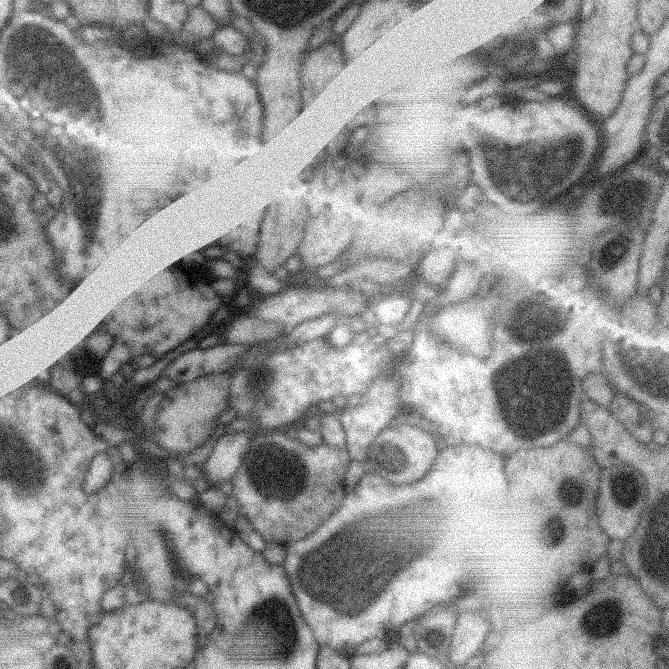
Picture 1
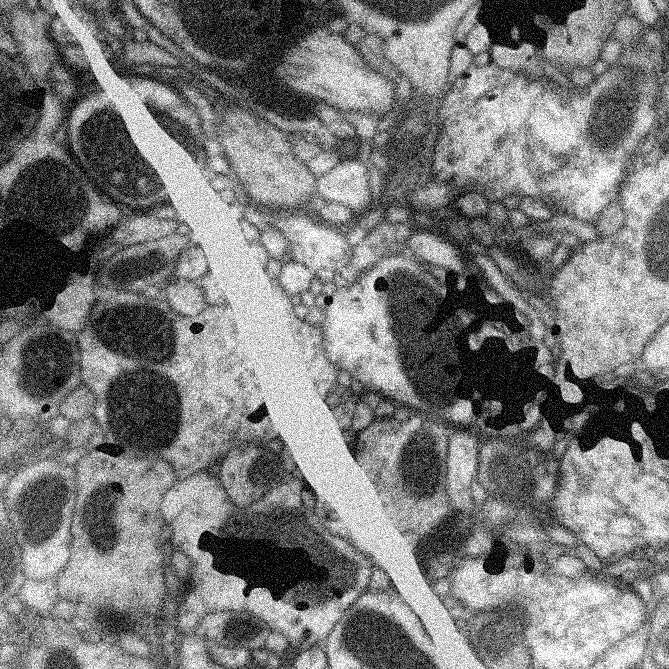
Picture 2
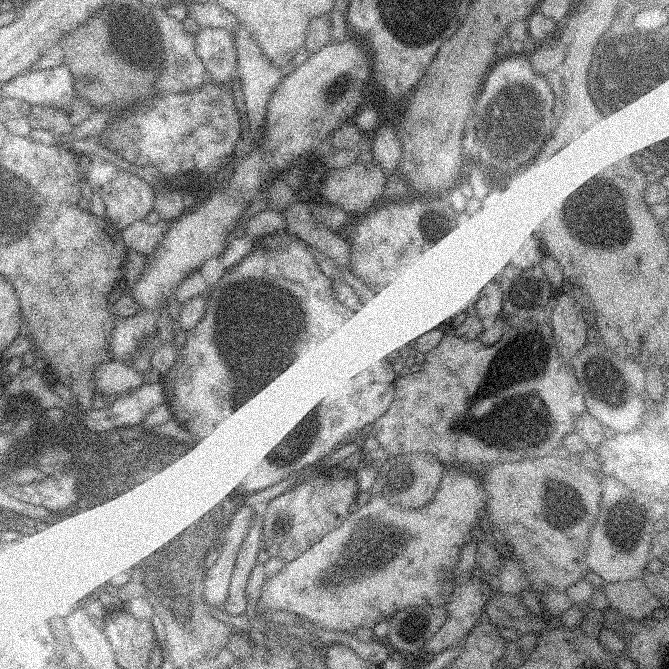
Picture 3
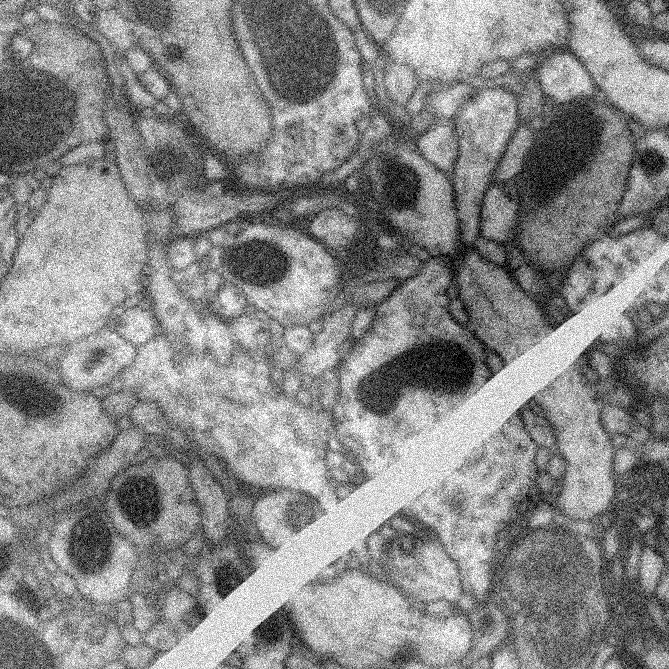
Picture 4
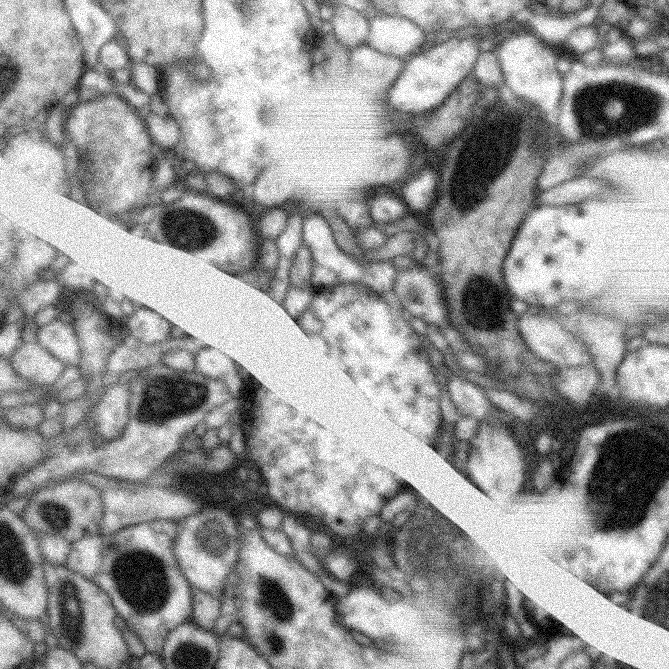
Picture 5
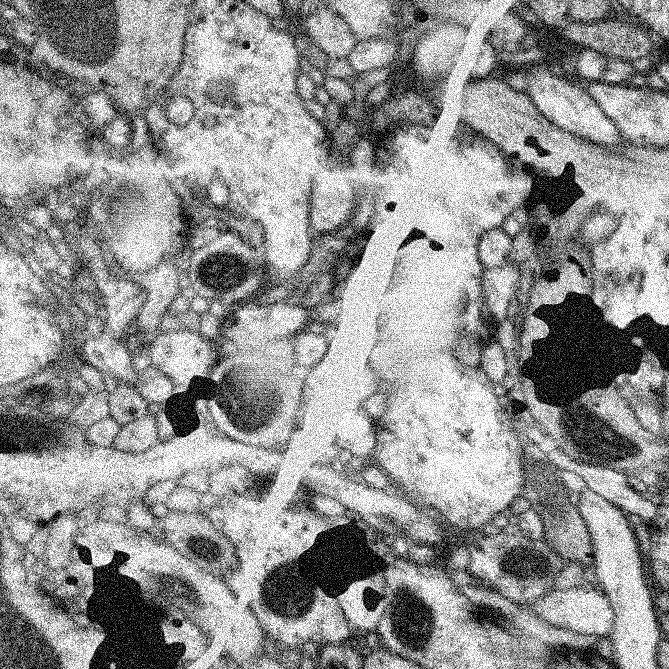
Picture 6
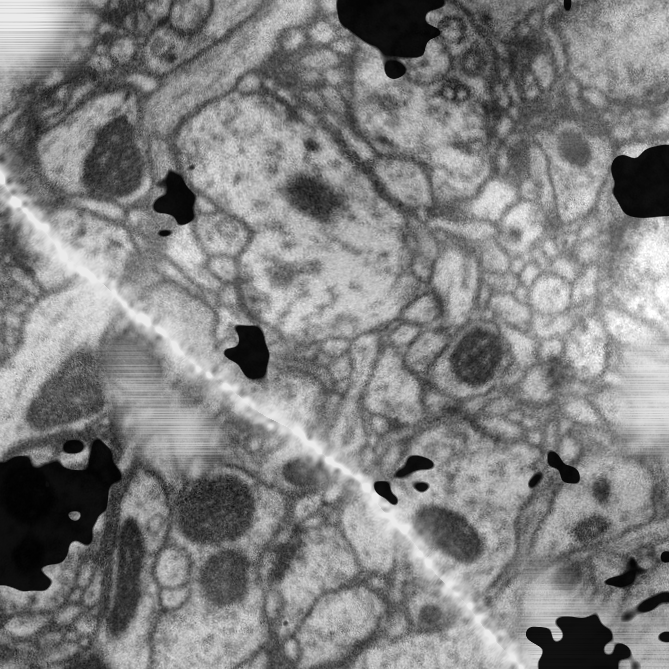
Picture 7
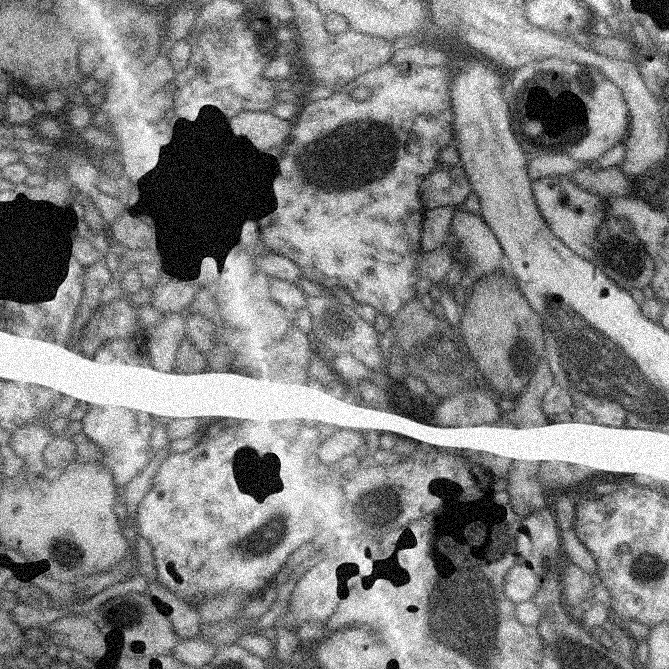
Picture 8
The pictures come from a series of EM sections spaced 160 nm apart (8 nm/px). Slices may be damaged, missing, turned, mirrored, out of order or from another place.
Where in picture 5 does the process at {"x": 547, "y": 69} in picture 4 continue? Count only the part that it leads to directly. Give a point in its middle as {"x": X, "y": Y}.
{"x": 531, "y": 69}

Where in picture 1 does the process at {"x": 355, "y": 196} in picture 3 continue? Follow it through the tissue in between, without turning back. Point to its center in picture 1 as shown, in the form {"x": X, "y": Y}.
{"x": 324, "y": 238}

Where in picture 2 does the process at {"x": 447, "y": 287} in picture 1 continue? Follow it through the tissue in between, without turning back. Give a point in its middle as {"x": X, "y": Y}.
{"x": 186, "y": 297}

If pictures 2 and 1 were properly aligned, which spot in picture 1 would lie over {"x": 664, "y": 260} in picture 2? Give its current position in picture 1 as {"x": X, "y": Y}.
{"x": 4, "y": 242}

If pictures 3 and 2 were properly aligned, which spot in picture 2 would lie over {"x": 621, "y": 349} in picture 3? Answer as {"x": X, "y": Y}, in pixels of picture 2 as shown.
{"x": 30, "y": 334}

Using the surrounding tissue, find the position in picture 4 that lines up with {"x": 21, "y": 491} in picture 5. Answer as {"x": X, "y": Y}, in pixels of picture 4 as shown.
{"x": 114, "y": 486}

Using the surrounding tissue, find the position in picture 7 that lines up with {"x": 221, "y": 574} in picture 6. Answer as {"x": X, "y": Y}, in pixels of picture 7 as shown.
{"x": 526, "y": 531}

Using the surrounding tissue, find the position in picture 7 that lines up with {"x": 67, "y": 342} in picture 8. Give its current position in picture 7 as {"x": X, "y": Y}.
{"x": 622, "y": 337}

